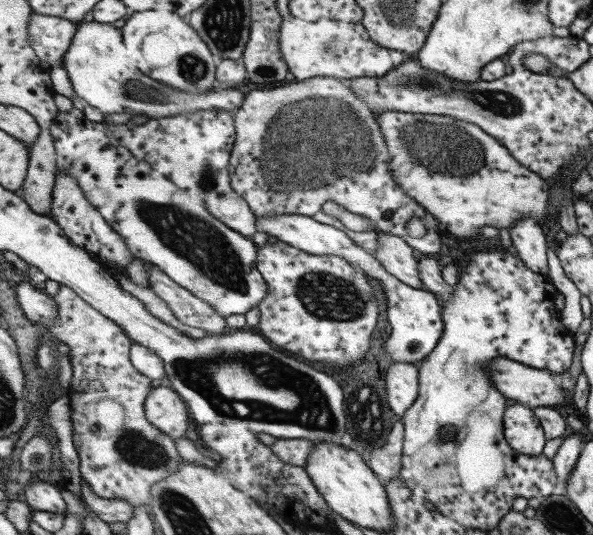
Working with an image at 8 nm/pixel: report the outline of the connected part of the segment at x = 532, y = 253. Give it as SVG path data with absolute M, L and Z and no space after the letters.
M525 216L509 228L512 244L517 255L532 272L547 276L547 246L545 230L533 216Z

